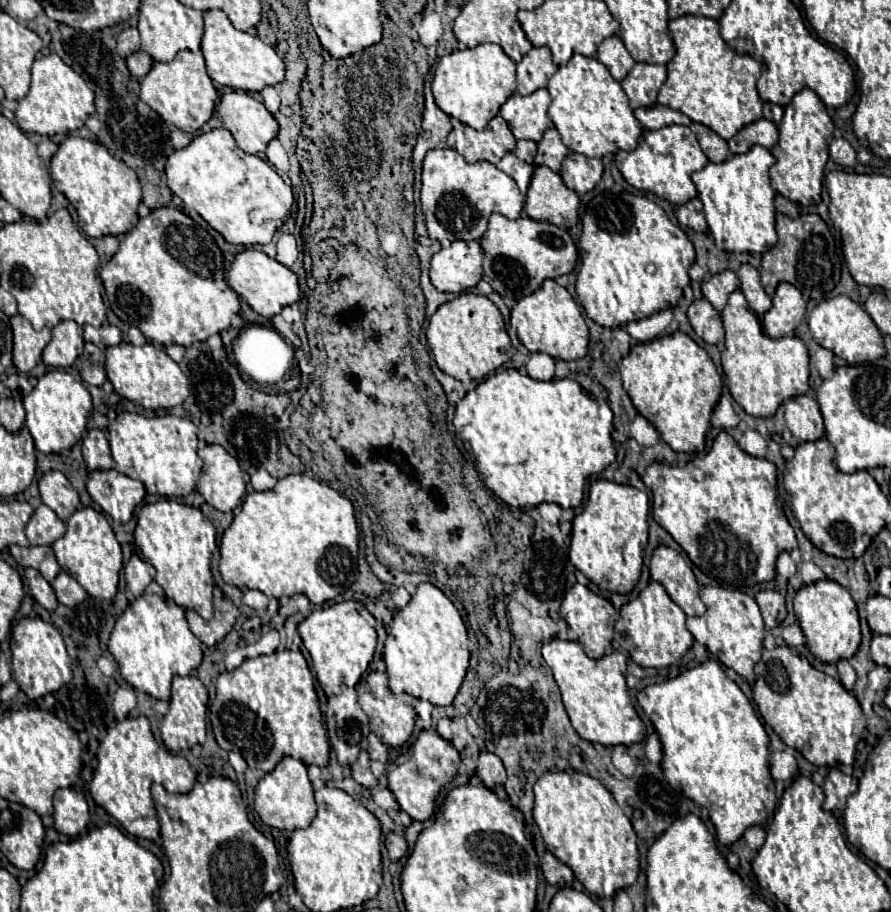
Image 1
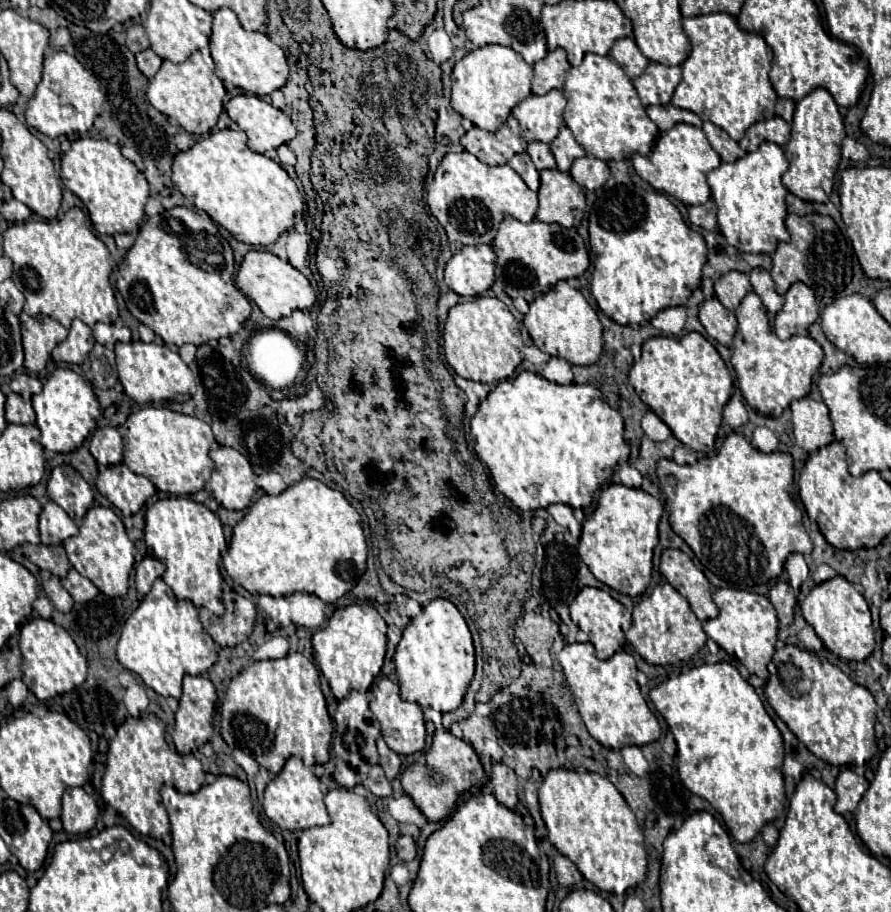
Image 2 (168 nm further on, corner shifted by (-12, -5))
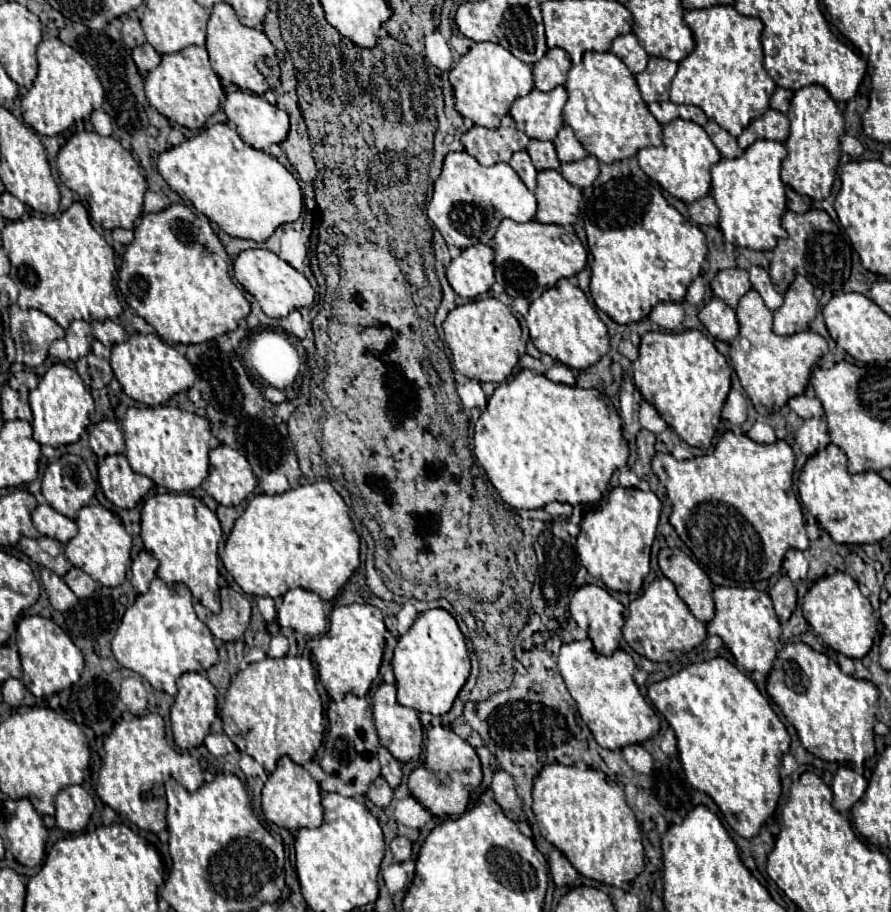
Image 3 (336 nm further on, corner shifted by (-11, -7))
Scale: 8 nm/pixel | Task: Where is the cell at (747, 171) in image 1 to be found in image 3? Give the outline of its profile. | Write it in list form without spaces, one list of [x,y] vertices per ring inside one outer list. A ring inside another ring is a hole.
[[[760,139],[752,143],[736,159],[720,159],[710,167],[712,173],[712,197],[720,209],[720,229],[736,247],[748,247],[756,251],[774,249],[778,239],[786,237],[780,225],[780,217],[786,211],[784,183],[780,181],[782,159],[786,157],[786,147],[778,141]]]

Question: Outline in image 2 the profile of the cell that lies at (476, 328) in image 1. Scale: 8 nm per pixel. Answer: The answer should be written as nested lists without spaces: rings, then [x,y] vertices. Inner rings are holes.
[[[475,297],[467,303],[457,303],[451,307],[443,329],[443,349],[447,363],[457,375],[479,383],[495,383],[507,379],[523,361],[519,323],[507,305],[497,297]]]

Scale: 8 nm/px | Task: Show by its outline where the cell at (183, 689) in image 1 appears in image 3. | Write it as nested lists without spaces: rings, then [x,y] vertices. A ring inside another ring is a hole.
[[[184,673],[178,683],[178,695],[176,701],[170,709],[170,723],[172,723],[172,733],[174,733],[174,743],[180,749],[192,749],[202,745],[204,737],[210,733],[210,725],[216,719],[216,687],[208,681],[204,673]]]

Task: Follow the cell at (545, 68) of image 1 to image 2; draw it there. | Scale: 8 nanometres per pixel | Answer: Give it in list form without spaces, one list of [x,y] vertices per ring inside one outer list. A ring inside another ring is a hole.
[[[563,49],[549,51],[545,59],[537,61],[533,65],[533,87],[531,93],[535,95],[547,95],[553,89],[563,89],[563,81],[571,65],[565,59]]]

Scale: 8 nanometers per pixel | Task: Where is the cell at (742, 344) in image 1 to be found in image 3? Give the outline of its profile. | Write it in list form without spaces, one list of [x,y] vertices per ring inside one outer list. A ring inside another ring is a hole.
[[[750,289],[746,297],[742,297],[735,312],[740,333],[730,343],[731,365],[752,403],[756,407],[764,407],[768,413],[774,413],[782,405],[786,405],[790,397],[804,393],[810,381],[812,365],[824,355],[828,343],[814,331],[794,333],[790,337],[776,335],[772,331],[773,312],[764,305],[760,293],[754,289]]]

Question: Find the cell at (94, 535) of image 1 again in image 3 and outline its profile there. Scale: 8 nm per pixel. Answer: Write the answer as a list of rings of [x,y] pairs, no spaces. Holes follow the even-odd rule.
[[[86,505],[80,509],[76,525],[78,525],[76,537],[72,537],[64,547],[70,563],[86,571],[90,577],[94,577],[94,581],[106,587],[118,587],[126,579],[126,569],[130,565],[130,547],[132,547],[132,539],[126,533],[120,517],[102,505]]]

